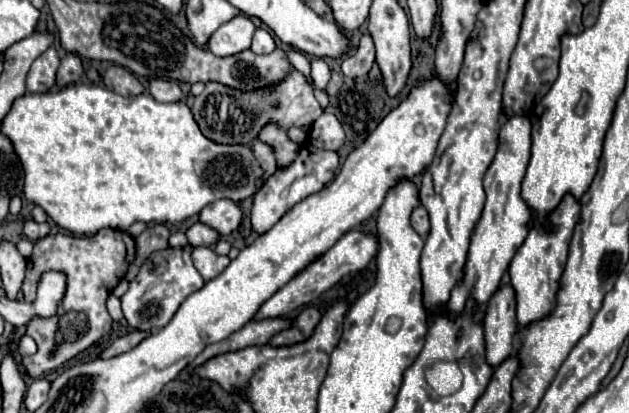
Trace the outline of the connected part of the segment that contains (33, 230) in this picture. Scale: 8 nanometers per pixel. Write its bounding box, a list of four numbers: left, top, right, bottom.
[23,220,51,242]

